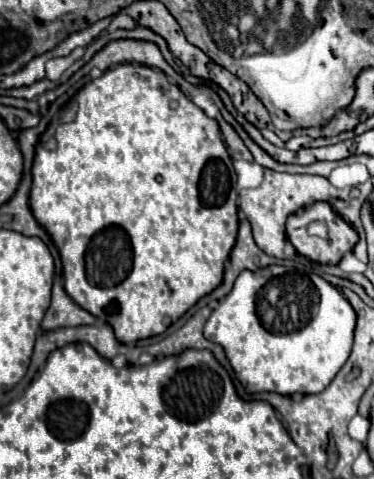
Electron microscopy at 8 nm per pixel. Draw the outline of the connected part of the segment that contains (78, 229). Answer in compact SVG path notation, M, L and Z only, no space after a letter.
M121 63L113 69L107 69L101 77L85 85L73 97L73 101L67 103L67 107L57 115L57 119L47 127L47 131L39 137L31 173L33 173L33 185L29 197L31 211L35 203L37 223L45 227L55 247L59 249L67 295L79 307L89 311L95 319L105 319L105 323L115 331L115 339L119 339L119 343L135 343L165 333L169 323L175 323L201 297L209 295L223 283L223 267L237 241L237 227L239 227L237 193L233 193L235 187L233 163L221 139L217 121L207 117L195 103L191 103L177 85L169 83L161 69L153 69L139 63Z

